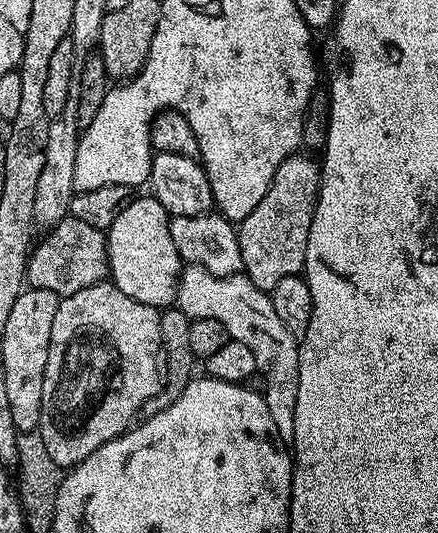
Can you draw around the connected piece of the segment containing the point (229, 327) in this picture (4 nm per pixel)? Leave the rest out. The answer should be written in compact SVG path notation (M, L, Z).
M185 265L176 286L175 305L189 318L213 318L226 328L229 339L246 344L254 352L257 371L264 373L262 393L270 417L274 420L276 434L291 436L294 432L294 400L298 400L298 356L300 348L297 335L291 334L274 312L271 297L258 289L243 273L228 278L214 276L206 268Z

